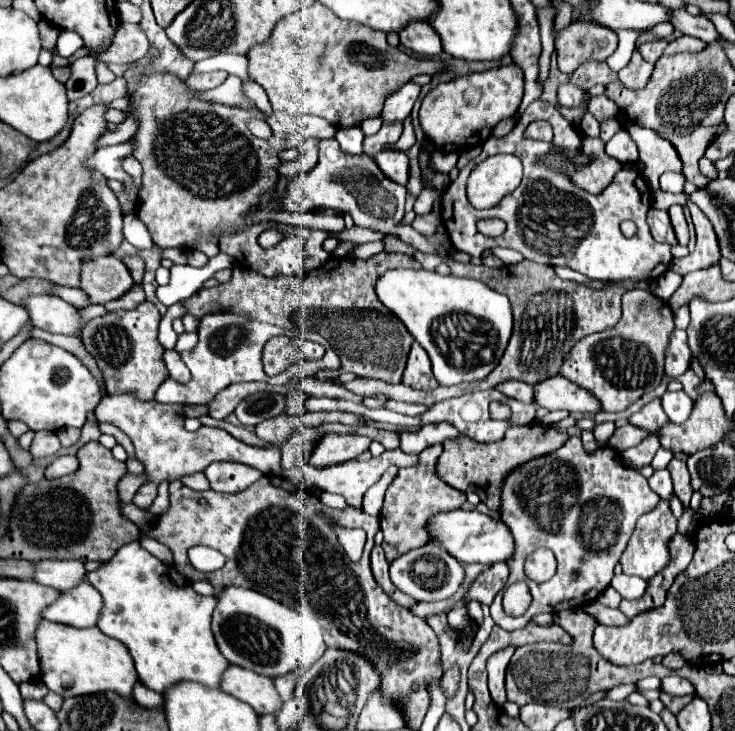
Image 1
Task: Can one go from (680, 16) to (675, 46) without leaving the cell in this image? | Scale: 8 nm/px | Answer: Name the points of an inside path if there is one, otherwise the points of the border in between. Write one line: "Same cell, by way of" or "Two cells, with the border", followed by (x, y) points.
Two cells, with the border (678, 34), (687, 34), (690, 36), (694, 36), (694, 38), (699, 38), (700, 40), (703, 40), (703, 43), (706, 43), (707, 45)

